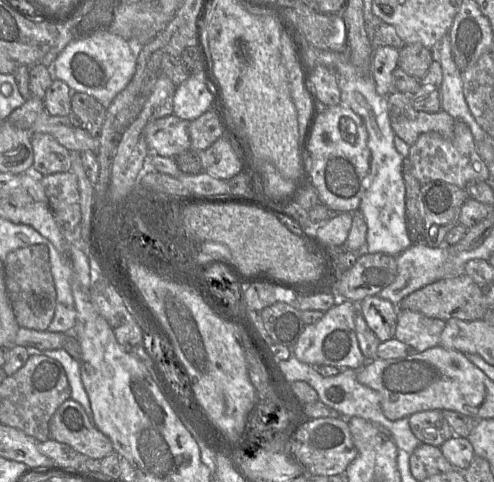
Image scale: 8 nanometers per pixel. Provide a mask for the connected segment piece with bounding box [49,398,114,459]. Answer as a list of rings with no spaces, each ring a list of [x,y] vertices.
[[[71,398],[62,403],[51,417],[49,437],[51,440],[69,445],[88,458],[103,459],[114,452],[111,440],[92,423],[81,404]]]

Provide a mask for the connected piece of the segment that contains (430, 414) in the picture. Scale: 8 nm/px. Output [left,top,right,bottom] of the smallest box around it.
[409,410,454,447]

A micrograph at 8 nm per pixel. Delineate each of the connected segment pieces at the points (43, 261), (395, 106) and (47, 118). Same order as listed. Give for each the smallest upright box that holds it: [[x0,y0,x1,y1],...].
[[3,244,57,331],[388,91,456,146],[29,111,99,152]]

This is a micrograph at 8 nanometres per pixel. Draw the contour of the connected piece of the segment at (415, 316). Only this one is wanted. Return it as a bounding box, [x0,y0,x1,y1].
[394,309,446,353]

